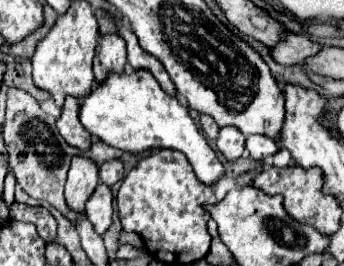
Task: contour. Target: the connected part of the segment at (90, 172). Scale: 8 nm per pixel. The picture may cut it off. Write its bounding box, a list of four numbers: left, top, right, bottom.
[66,156,100,212]

